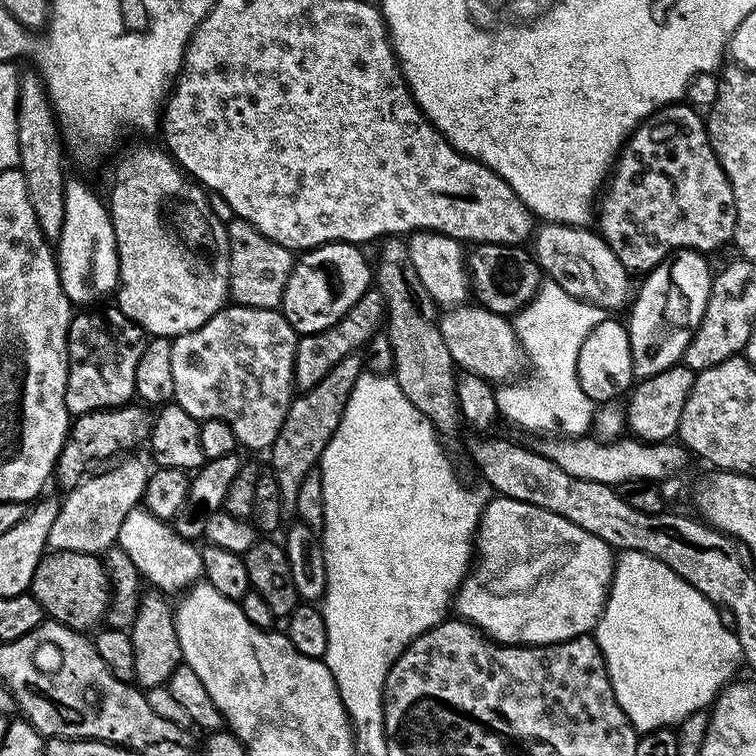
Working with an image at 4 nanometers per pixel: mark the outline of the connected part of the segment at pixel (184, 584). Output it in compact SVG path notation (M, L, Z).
M142 506L134 507L123 519L116 543L132 560L141 577L153 589L168 592L182 592L203 577L200 548L191 539L181 536L173 525L160 520Z

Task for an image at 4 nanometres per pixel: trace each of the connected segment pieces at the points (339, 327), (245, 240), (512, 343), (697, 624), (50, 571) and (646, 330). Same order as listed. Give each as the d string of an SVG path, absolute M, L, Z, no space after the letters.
M369 290L359 302L349 310L348 315L343 316L338 323L322 330L318 334L306 334L300 336L296 342L294 354L294 378L296 388L301 393L308 392L318 382L325 378L332 367L336 366L342 358L352 353L359 353L367 345L368 341L381 331L383 320L386 316L384 299L378 290Z
M232 218L232 221L228 220L226 225L231 244L228 251L231 299L237 305L246 308L279 309L284 299L284 287L292 273L293 249L284 248L278 242L266 238L255 226L245 220Z
M460 302L452 308L448 313L439 317L440 329L442 330L442 338L446 338L446 350L450 350L450 358L457 369L463 372L478 374L483 380L491 380L493 382L512 382L517 379L516 376L520 371L525 371L526 357L524 355L524 347L520 344L520 340L516 337L516 329L513 321L506 316L499 316L497 312L492 312L489 308L482 308L475 302Z
M620 552L615 557L612 587L608 589L608 600L604 604L604 613L600 615L600 620L595 626L594 635L604 655L604 661L608 667L608 677L612 683L614 694L618 698L618 706L622 706L622 710L628 716L628 721L631 722L637 733L643 734L659 728L667 728L685 720L690 714L705 711L735 677L732 675L735 674L736 667L741 667L742 664L740 643L735 631L727 629L722 624L720 613L721 609L717 608L715 604L711 604L698 590L694 590L694 586L690 586L690 582L686 582L681 576L674 574L674 570L670 570L662 562L658 562L658 558L647 556L641 552Z
M49 551L38 562L38 570L34 570L30 594L40 603L40 608L49 621L72 628L76 632L88 634L105 619L112 600L112 582L109 580L104 561L99 555L91 552Z
M680 249L641 279L643 282L630 306L630 318L626 320L635 379L653 377L681 363L693 331L704 317L712 291L713 275L706 260L703 253Z

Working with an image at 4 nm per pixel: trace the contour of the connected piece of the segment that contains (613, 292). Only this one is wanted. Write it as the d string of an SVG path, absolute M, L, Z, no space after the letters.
M556 221L543 223L542 226L537 229L534 238L534 258L553 283L575 300L610 312L629 303L632 294L630 274L599 233L582 226L557 224Z

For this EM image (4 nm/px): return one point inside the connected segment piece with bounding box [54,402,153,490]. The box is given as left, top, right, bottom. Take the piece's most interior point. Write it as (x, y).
(99, 435)

